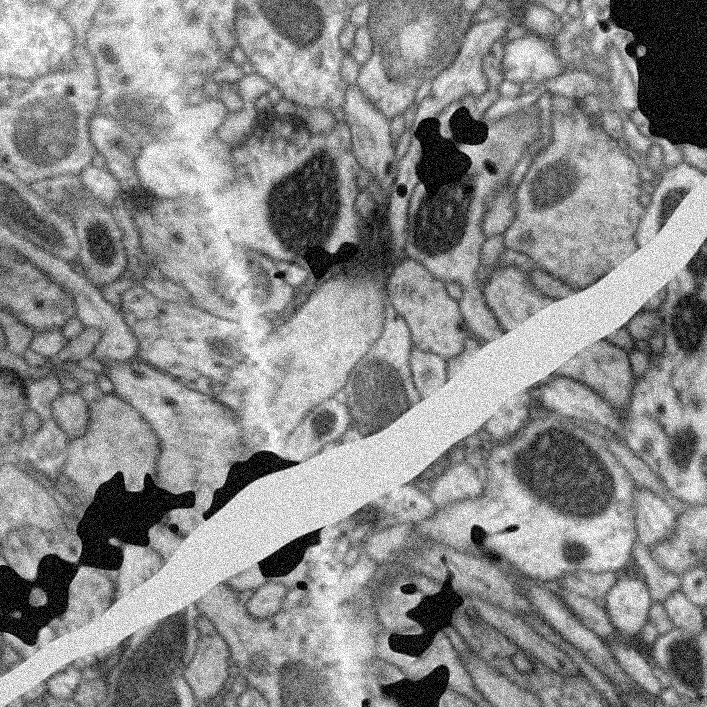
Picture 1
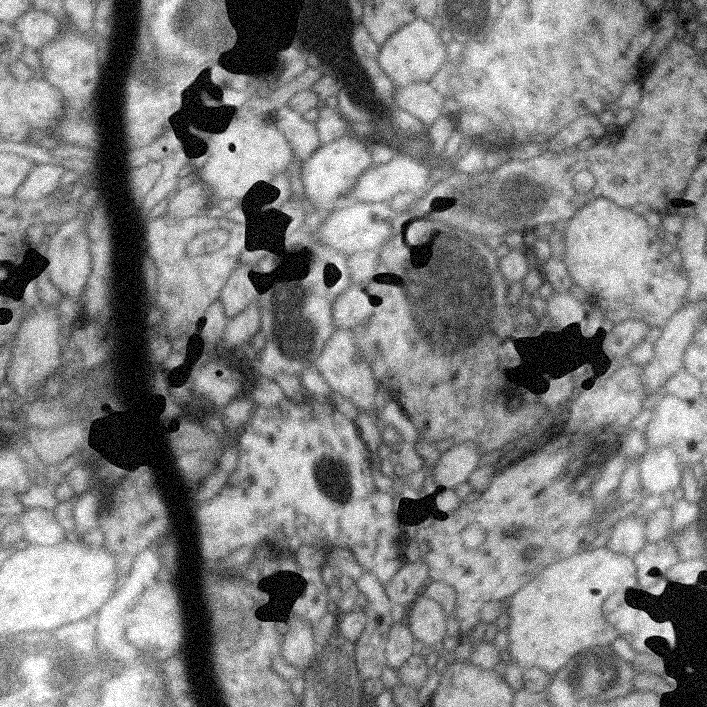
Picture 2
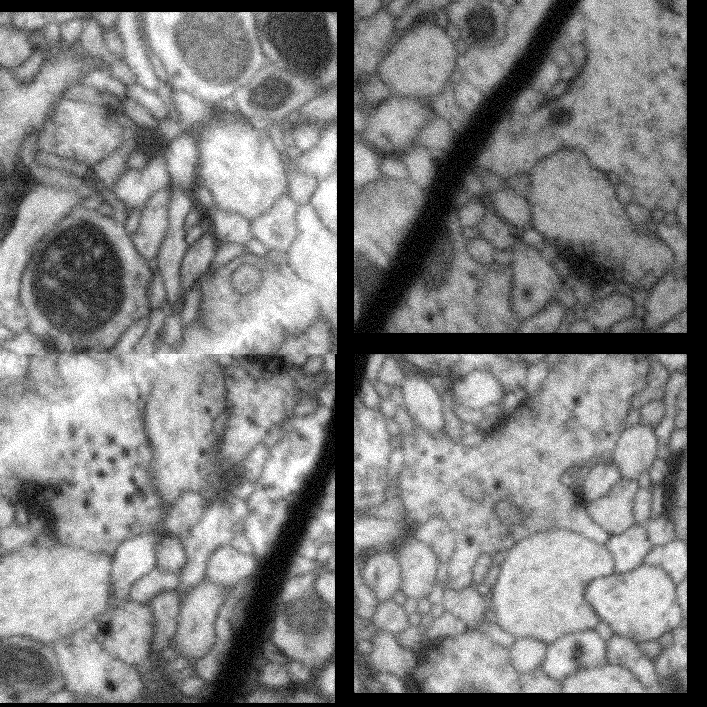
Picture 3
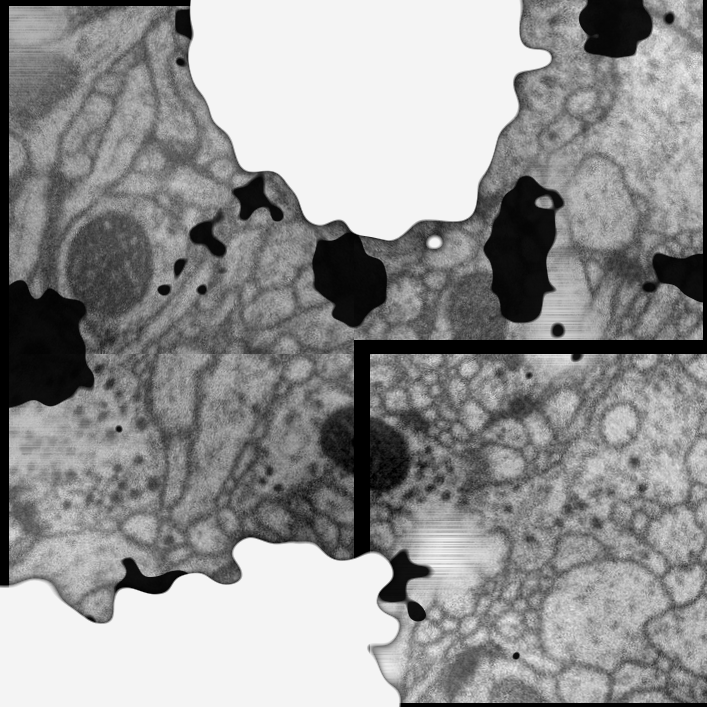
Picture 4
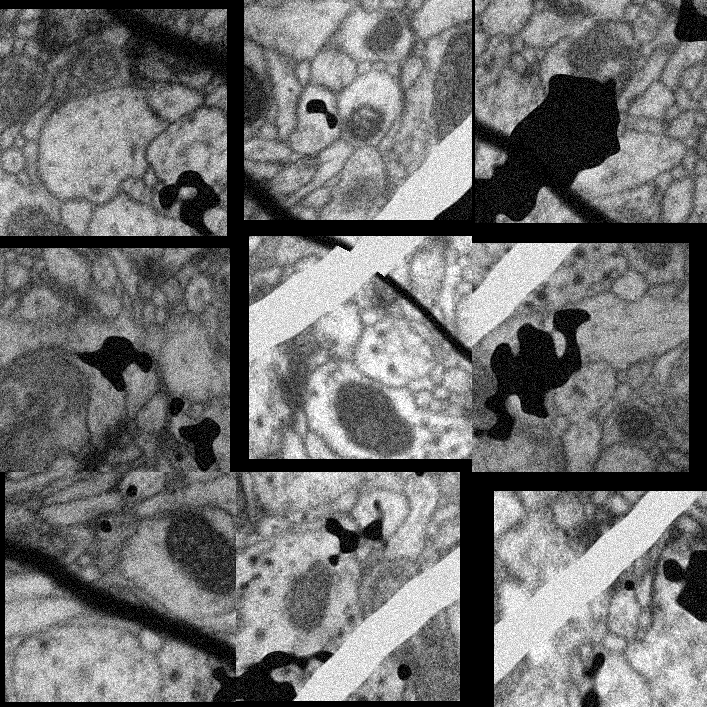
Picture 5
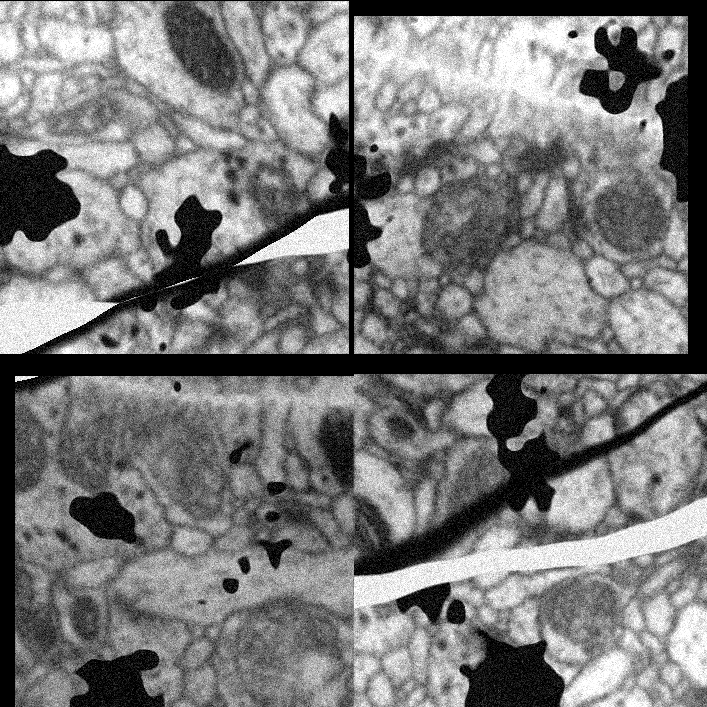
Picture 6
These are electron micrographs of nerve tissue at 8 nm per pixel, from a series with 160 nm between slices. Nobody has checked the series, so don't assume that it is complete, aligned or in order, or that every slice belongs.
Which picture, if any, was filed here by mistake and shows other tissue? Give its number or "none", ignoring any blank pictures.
1

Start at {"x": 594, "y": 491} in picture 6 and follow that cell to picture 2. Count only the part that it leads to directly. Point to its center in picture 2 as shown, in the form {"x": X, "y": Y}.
{"x": 614, "y": 256}

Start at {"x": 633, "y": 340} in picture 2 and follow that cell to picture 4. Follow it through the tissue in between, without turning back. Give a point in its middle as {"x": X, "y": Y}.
{"x": 668, "y": 291}

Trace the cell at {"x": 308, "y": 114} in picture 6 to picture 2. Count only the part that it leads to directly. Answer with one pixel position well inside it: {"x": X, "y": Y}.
{"x": 332, "y": 169}

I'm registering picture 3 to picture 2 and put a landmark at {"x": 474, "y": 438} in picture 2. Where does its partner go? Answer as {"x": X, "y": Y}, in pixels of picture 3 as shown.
{"x": 464, "y": 382}

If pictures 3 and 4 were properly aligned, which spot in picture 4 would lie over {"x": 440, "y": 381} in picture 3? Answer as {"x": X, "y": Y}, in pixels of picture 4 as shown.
{"x": 508, "y": 417}

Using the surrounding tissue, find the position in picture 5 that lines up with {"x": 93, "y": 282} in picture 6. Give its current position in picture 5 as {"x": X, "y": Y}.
{"x": 342, "y": 498}

